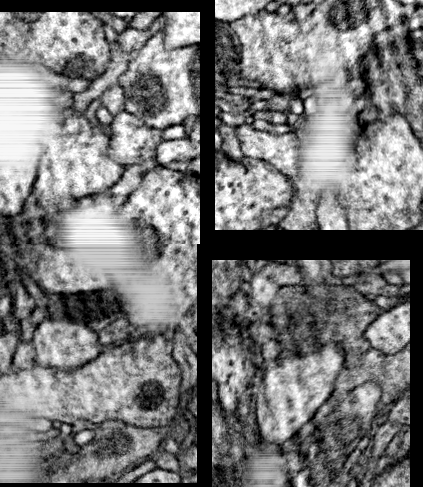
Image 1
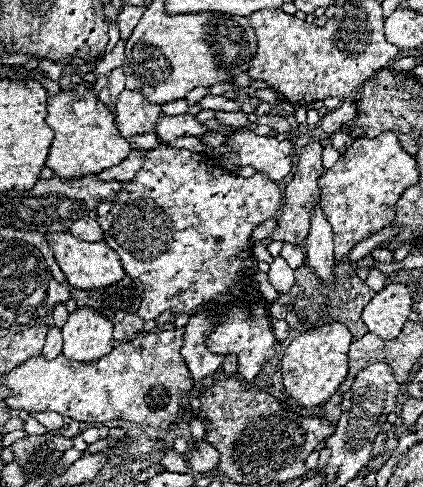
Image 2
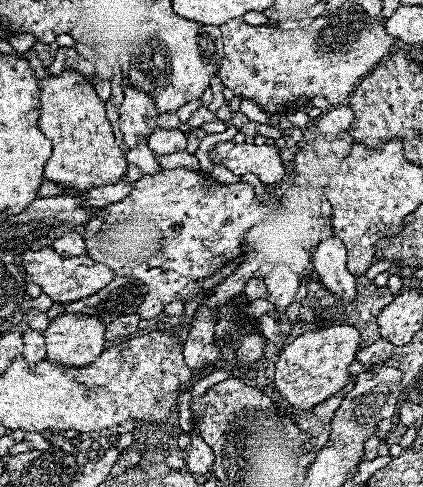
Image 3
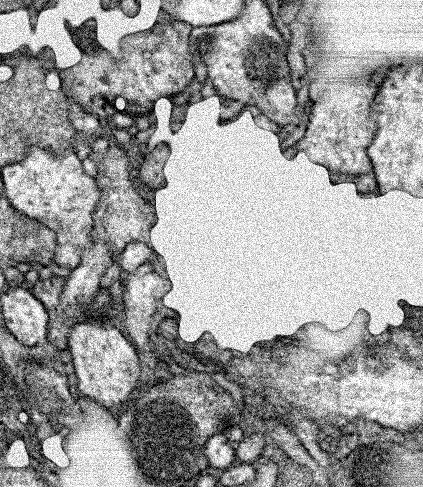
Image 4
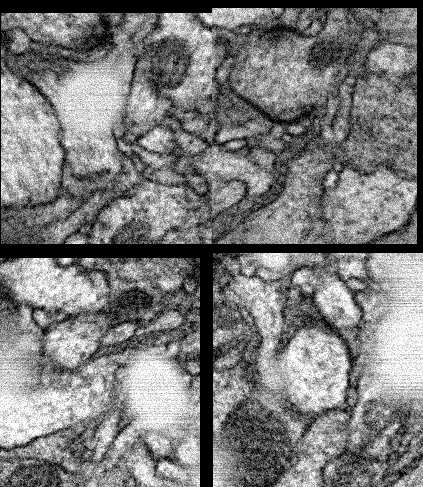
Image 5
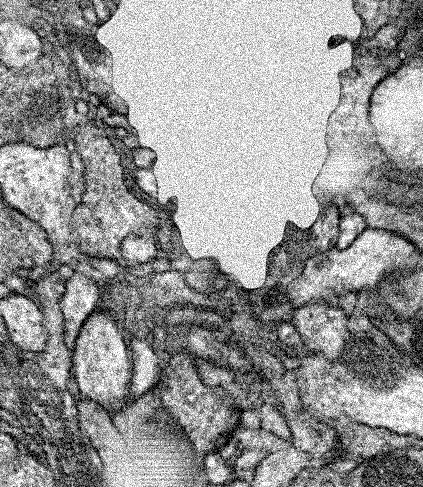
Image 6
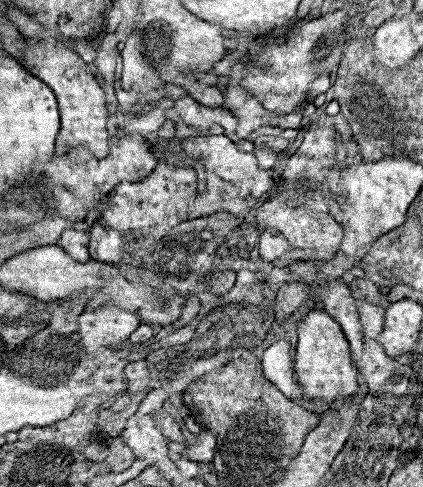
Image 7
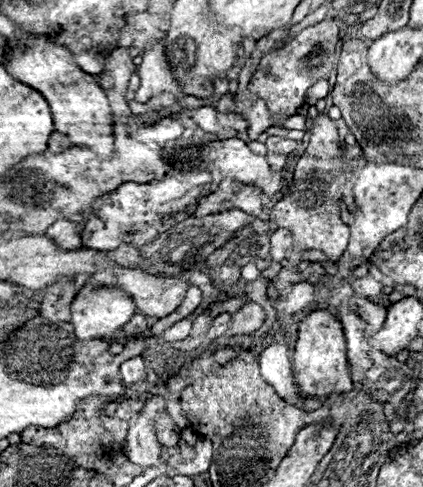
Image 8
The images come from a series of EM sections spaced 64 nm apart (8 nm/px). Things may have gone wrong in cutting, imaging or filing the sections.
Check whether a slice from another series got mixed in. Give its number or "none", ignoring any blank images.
none

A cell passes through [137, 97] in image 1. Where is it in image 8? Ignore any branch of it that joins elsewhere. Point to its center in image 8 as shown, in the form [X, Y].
[200, 46]

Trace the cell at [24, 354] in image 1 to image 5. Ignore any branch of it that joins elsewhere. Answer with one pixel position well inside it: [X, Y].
[27, 343]

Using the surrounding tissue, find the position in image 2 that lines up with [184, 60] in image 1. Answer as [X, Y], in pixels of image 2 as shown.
[189, 28]

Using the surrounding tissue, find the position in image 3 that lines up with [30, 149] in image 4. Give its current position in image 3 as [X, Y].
[395, 148]

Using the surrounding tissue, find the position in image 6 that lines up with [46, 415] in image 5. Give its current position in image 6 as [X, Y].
[370, 405]

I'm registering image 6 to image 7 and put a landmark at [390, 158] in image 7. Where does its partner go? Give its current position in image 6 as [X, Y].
[21, 144]

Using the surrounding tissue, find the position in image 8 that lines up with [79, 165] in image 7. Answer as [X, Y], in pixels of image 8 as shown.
[76, 165]

